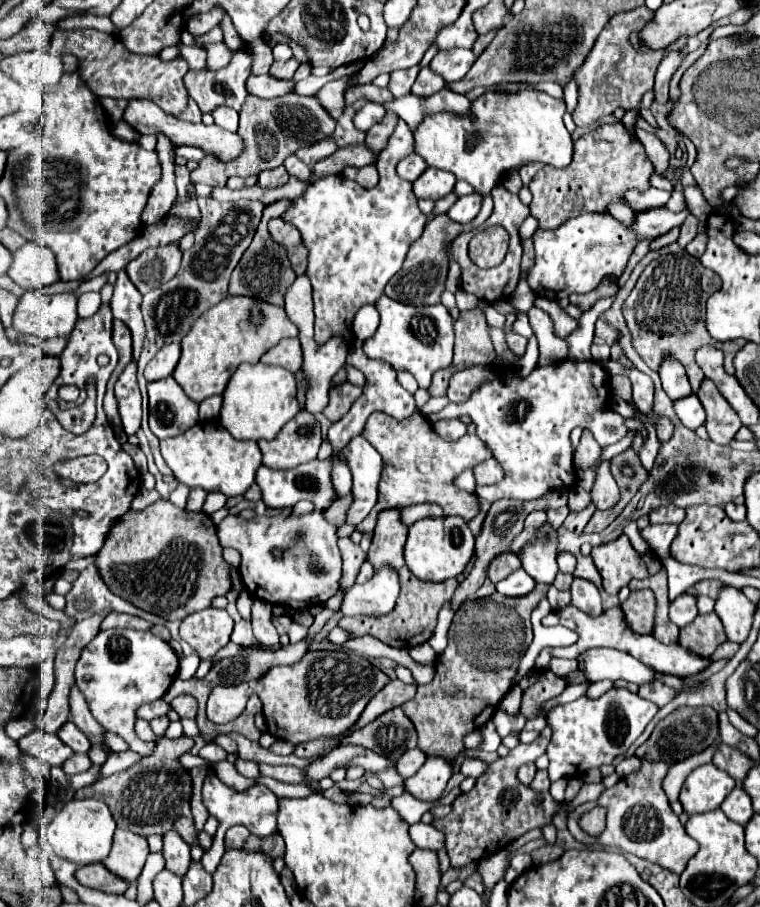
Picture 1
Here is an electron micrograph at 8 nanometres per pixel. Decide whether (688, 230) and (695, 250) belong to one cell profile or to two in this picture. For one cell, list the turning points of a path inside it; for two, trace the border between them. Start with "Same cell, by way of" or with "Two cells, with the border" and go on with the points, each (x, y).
Two cells, with the border (685, 250), (685, 246), (700, 231)

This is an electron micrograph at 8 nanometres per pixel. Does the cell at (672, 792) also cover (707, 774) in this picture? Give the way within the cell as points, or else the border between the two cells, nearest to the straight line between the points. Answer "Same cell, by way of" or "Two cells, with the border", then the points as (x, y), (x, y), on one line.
Two cells, with the border (678, 800), (681, 788), (683, 787), (683, 784), (685, 783), (687, 776), (693, 770), (695, 770), (695, 768), (698, 768), (703, 764), (710, 763)

